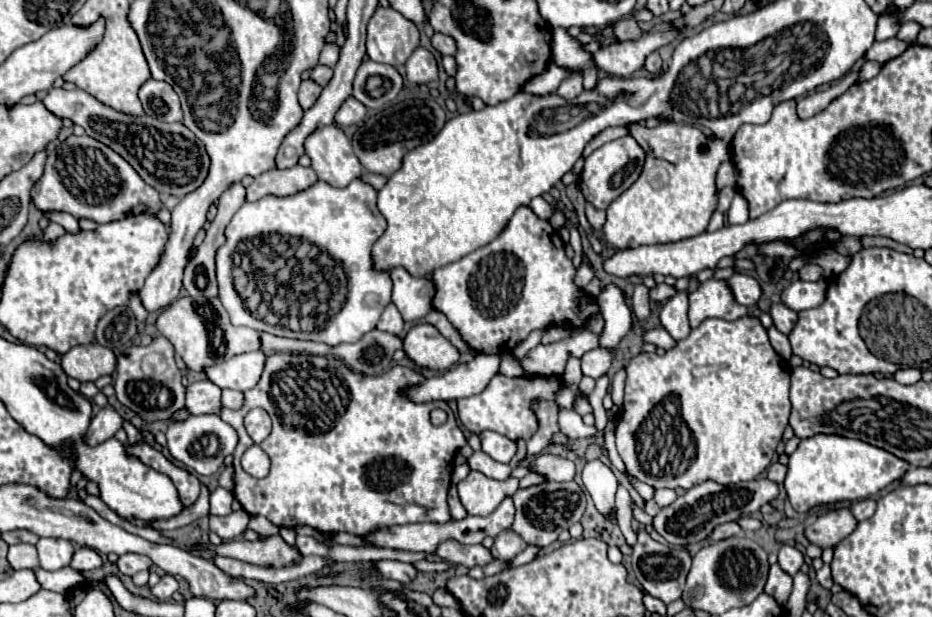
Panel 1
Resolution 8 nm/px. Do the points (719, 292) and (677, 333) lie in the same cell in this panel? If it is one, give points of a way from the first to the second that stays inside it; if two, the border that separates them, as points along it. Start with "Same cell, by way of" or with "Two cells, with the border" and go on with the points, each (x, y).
Two cells, with the border (692, 330), (688, 320), (688, 310), (690, 305), (689, 295), (691, 293), (694, 293), (699, 288), (700, 282)

